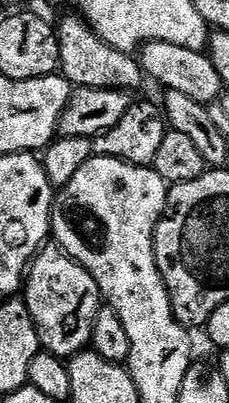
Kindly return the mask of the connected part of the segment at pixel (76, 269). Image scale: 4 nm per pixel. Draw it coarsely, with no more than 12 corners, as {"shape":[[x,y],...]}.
{"shape":[[63,248],[36,253],[22,289],[41,345],[91,345],[100,287]]}

